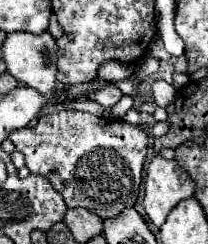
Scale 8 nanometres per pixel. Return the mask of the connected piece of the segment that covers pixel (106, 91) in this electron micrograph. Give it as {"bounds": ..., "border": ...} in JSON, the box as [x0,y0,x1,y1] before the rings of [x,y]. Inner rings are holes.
{"bounds":[87,85,123,109],"border":[[[105,85],[105,87],[101,87],[97,93],[89,95],[87,99],[93,99],[93,101],[101,103],[105,109],[109,109],[109,107],[113,107],[121,97],[123,97],[123,93],[121,93],[115,85]]]}

